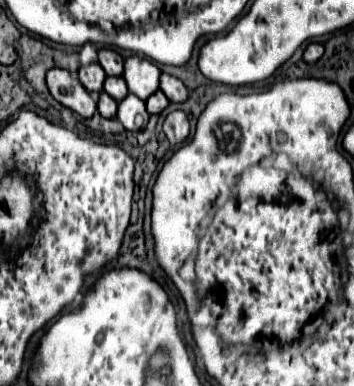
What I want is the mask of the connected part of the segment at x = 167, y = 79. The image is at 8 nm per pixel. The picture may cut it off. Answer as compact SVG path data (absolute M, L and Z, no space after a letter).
M162 74L162 78L160 78L160 90L166 94L166 98L170 102L178 102L178 104L186 102L188 96L190 96L190 92L184 86L184 82L178 80L178 78L174 78L174 76L170 76L170 74Z

